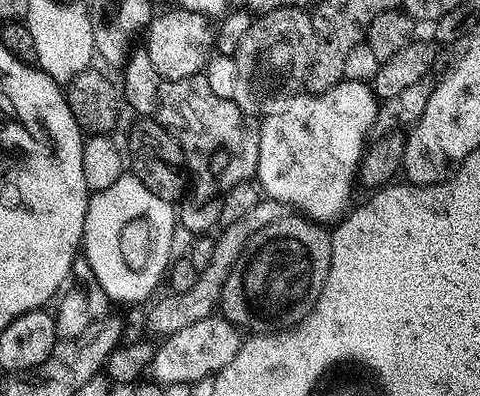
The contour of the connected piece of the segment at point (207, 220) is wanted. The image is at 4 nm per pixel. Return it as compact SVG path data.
M138 52L130 58L126 66L126 75L120 78L120 90L124 95L124 102L135 110L135 115L151 118L153 122L159 122L166 127L171 134L177 138L182 146L182 155L186 161L189 181L192 183L192 194L194 190L194 206L186 206L179 209L176 214L177 221L186 230L191 230L191 235L197 236L207 233L217 223L220 216L220 205L212 204L206 206L210 201L221 199L236 184L251 181L258 172L258 135L252 129L246 127L247 115L234 103L233 97L225 98L216 96L212 88L208 88L208 80L205 73L199 72L188 76L179 82L173 82L167 78L161 78L152 68L152 62L148 60L145 52Z

